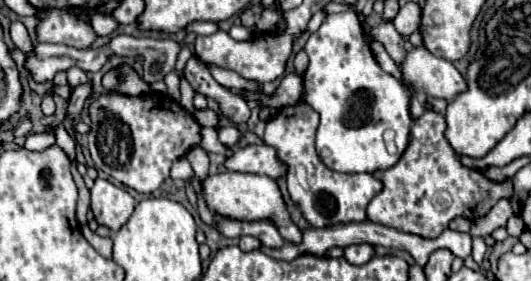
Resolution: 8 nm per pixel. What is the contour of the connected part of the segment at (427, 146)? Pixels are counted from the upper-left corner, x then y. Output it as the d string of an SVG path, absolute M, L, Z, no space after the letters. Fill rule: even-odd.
M424 112L414 122L404 156L392 168L374 172L374 176L382 180L384 190L368 204L368 220L400 232L436 238L456 216L478 220L486 216L498 200L512 198L514 186L510 180L492 182L480 170L462 166L456 152L444 138L444 130L446 120L438 112Z

